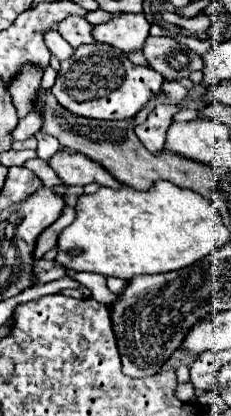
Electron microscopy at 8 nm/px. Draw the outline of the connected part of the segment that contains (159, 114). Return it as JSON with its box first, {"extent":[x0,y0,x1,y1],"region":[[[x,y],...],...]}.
{"extent":[136,105,180,153],"region":[[[157,105],[148,115],[146,123],[136,127],[136,135],[144,143],[144,147],[148,147],[154,153],[160,153],[164,149],[166,131],[172,125],[172,117],[176,111],[180,111],[176,105]]]}

